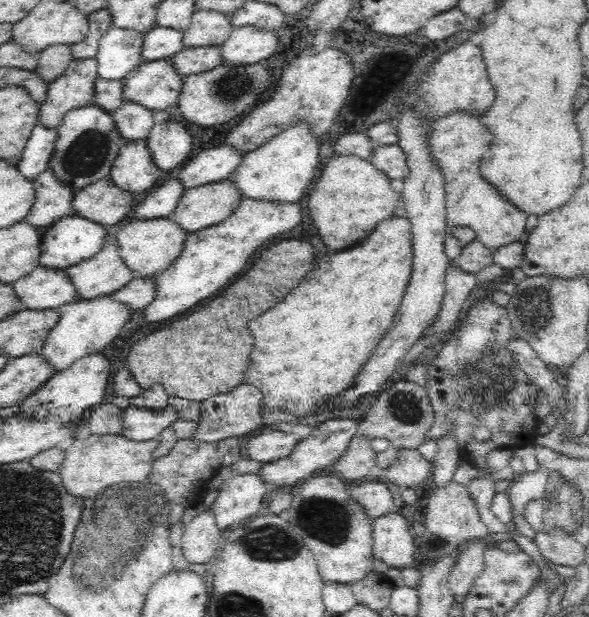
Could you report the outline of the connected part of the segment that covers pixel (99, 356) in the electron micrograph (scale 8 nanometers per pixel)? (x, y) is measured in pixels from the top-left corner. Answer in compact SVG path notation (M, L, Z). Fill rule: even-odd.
M104 349L94 351L73 362L66 370L58 371L50 380L46 381L46 384L20 402L20 413L34 418L52 413L58 415L64 423L86 417L94 404L105 402L104 396L106 396L106 390L108 390L108 384L112 378L111 364L104 356L104 352L106 352Z

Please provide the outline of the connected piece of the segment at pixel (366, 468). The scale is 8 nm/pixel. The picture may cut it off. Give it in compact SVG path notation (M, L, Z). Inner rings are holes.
M354 435L346 455L333 464L337 475L348 480L364 479L376 466L377 453L373 450L372 441L368 436Z

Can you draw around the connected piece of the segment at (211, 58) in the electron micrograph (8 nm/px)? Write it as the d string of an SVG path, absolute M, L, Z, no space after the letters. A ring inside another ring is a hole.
M184 47L169 58L182 76L198 74L219 65L222 61L221 47Z

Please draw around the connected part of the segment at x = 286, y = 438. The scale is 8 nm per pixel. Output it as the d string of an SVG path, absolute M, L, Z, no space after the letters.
M274 428L272 432L262 432L247 444L250 459L269 463L288 457L301 440L298 434L282 432L280 428Z

